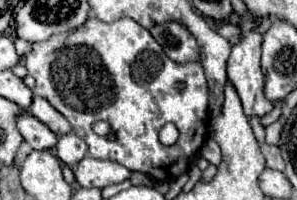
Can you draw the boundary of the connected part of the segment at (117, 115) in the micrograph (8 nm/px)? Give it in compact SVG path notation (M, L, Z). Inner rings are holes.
M89 17L79 29L73 29L67 35L53 35L47 41L34 43L25 57L25 65L28 74L35 79L33 94L46 98L59 113L65 115L73 131L87 143L91 157L111 159L125 165L129 171L141 171L155 181L169 183L181 173L187 173L189 157L197 153L207 139L209 90L201 63L173 63L151 33L129 17L115 23L103 23ZM179 83L185 83L183 91L177 89ZM99 119L107 121L115 129L115 141L101 139L93 133L93 123ZM169 121L173 121L179 129L179 139L173 147L165 147L159 141L159 131Z

